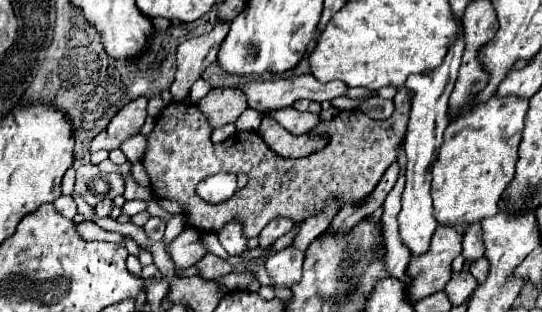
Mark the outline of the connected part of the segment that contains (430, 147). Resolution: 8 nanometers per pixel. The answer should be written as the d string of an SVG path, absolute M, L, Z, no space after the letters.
M459 29L459 35L449 45L447 55L445 55L439 69L433 69L433 73L429 77L409 77L405 81L405 87L415 91L415 97L413 97L411 119L409 119L405 145L403 145L403 149L407 153L407 171L405 171L407 185L405 185L405 191L403 191L403 209L399 213L399 231L401 231L403 243L409 247L413 257L417 257L417 255L425 253L425 249L429 249L431 235L437 229L437 221L433 217L433 205L431 205L431 191L429 191L429 187L431 187L431 167L437 161L439 147L443 143L443 131L449 125L447 101L449 101L449 95L451 95L453 85L457 81L463 47L465 47L463 31Z

